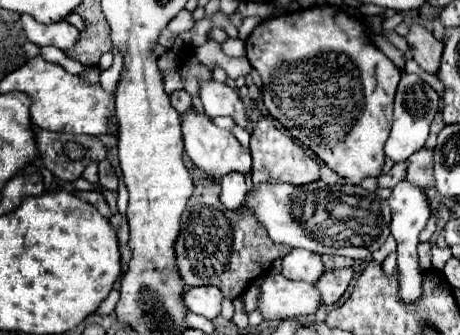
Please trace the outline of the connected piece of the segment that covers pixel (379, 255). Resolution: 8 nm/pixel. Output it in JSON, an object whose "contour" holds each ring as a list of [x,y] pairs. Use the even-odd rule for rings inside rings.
{"contour":[[[389,236],[389,238],[385,240],[385,244],[383,244],[377,252],[373,252],[373,260],[383,262],[391,252],[395,252],[395,238],[393,238],[393,236]]]}

